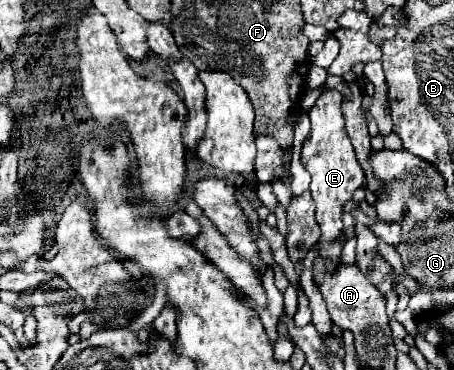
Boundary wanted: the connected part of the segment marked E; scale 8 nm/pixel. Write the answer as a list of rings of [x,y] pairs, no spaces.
[[[324,89],[314,107],[308,111],[312,121],[310,139],[302,147],[302,165],[312,175],[310,193],[316,203],[316,221],[320,223],[322,237],[320,237],[320,257],[328,259],[328,271],[332,271],[340,263],[342,251],[342,205],[352,199],[352,193],[366,181],[366,175],[354,155],[354,147],[350,137],[346,135],[344,117],[340,111],[342,93],[336,89]]]

